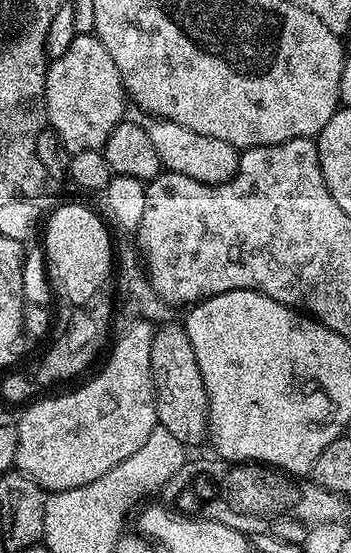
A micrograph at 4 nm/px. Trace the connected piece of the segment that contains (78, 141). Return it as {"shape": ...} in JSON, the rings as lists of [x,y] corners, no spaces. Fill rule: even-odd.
{"shape":[[[76,34],[73,40],[64,48],[60,57],[53,59],[48,66],[48,77],[44,87],[44,105],[48,111],[48,124],[56,131],[56,136],[69,148],[69,153],[80,151],[94,151],[103,149],[106,138],[110,138],[110,130],[118,126],[125,119],[124,100],[126,104],[126,93],[124,83],[118,74],[118,66],[114,66],[114,58],[106,46],[95,34]]]}

